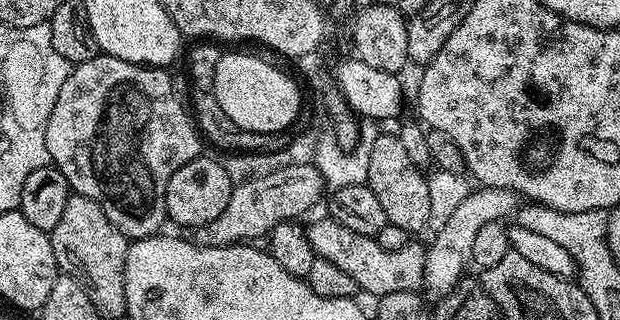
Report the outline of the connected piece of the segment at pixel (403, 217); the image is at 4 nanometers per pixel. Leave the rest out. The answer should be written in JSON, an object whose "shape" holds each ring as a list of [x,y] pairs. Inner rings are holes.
{"shape":[[[396,134],[380,136],[371,141],[369,174],[367,185],[374,190],[378,203],[386,213],[388,223],[406,230],[409,234],[416,234],[430,224],[430,186],[428,177],[409,157],[405,147]]]}

